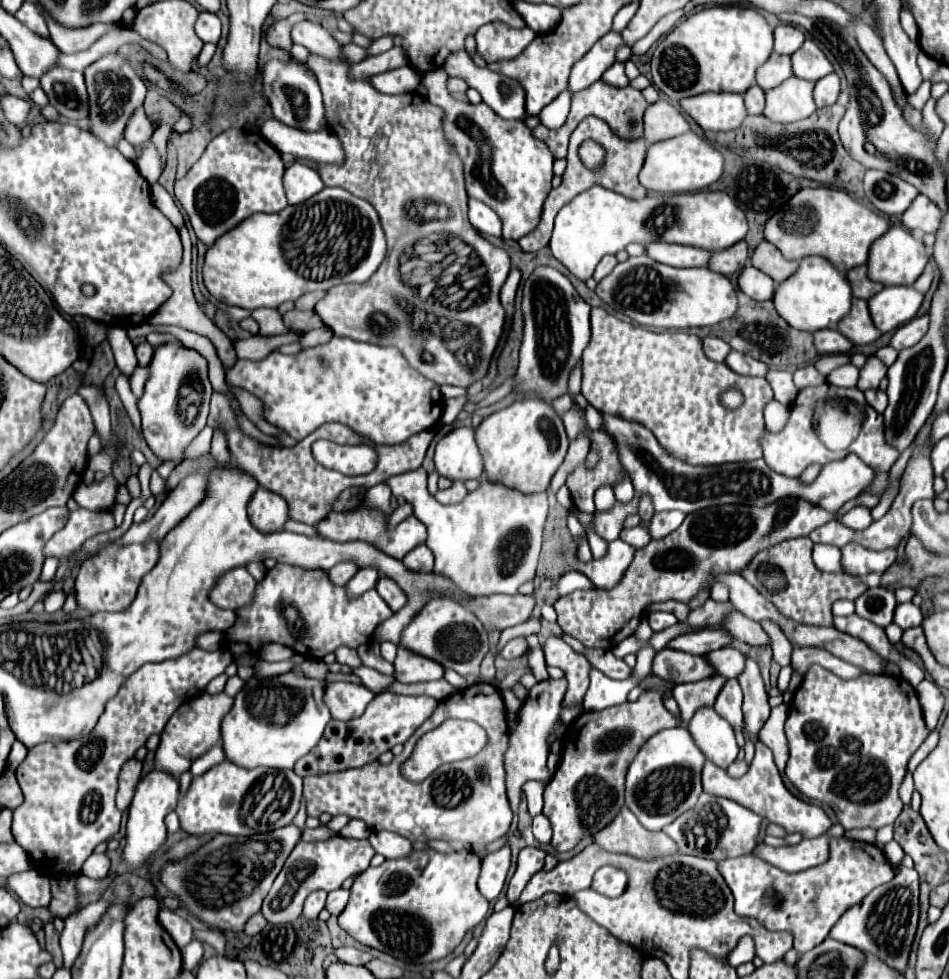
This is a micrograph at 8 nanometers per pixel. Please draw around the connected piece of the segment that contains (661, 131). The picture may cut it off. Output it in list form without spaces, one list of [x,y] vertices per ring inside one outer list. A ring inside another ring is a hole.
[[[659,100],[645,110],[645,140],[649,144],[689,132],[689,122],[671,102]]]

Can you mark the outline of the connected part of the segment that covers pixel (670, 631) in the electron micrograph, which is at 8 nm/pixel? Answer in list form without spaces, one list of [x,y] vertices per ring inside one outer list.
[[[678,622],[675,624],[675,628],[667,628],[663,631],[655,632],[649,641],[649,645],[658,652],[664,649],[668,642],[675,638],[677,634],[681,634],[681,632],[685,632],[685,630],[687,630],[687,628],[683,626],[683,622]]]

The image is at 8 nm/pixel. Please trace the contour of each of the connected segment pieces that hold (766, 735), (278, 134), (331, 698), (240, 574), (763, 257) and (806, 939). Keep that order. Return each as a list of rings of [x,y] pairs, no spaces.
[[[779,704],[771,710],[769,720],[765,722],[765,726],[759,732],[759,740],[769,746],[775,754],[775,764],[777,768],[783,772],[785,770],[785,762],[789,758],[789,746],[787,746],[787,736],[783,730],[783,724],[787,720],[787,706]]]
[[[271,118],[261,124],[259,132],[281,154],[289,152],[297,158],[309,158],[323,164],[343,162],[341,142],[329,128],[317,132],[305,132]]]
[[[331,682],[325,694],[325,702],[329,702],[331,716],[335,720],[353,720],[359,718],[375,694],[363,684],[349,682]]]
[[[239,566],[225,572],[217,584],[209,592],[209,600],[223,610],[239,610],[253,602],[255,578],[247,572],[247,568]]]
[[[763,240],[763,242],[757,246],[757,250],[755,250],[753,258],[751,258],[751,264],[753,264],[755,268],[759,268],[761,272],[769,274],[777,284],[781,284],[783,280],[787,280],[787,278],[789,278],[793,272],[797,272],[797,268],[799,268],[799,262],[795,262],[795,260],[785,260],[783,254],[777,250],[777,246],[773,246],[773,244],[767,242],[767,240]]]
[[[833,838],[829,860],[797,874],[787,874],[755,854],[719,862],[719,872],[733,892],[735,912],[759,920],[771,932],[789,930],[793,934],[793,948],[799,956],[813,950],[813,946],[819,946],[835,926],[837,918],[851,906],[859,904],[873,888],[895,876],[893,866],[881,850],[849,838]]]

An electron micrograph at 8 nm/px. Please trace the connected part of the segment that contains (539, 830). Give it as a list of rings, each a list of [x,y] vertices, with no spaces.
[[[539,814],[533,820],[533,836],[535,836],[535,840],[539,842],[541,848],[547,848],[549,842],[551,842],[551,824],[543,814]]]

